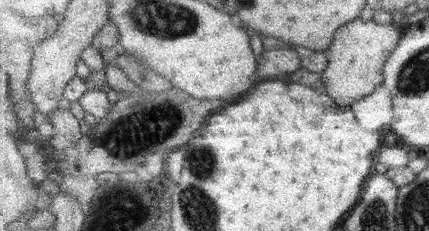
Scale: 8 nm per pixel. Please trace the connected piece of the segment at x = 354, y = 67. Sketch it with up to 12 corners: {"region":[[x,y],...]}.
{"region":[[358,18],[338,30],[323,92],[351,107],[385,82],[405,28]]}

